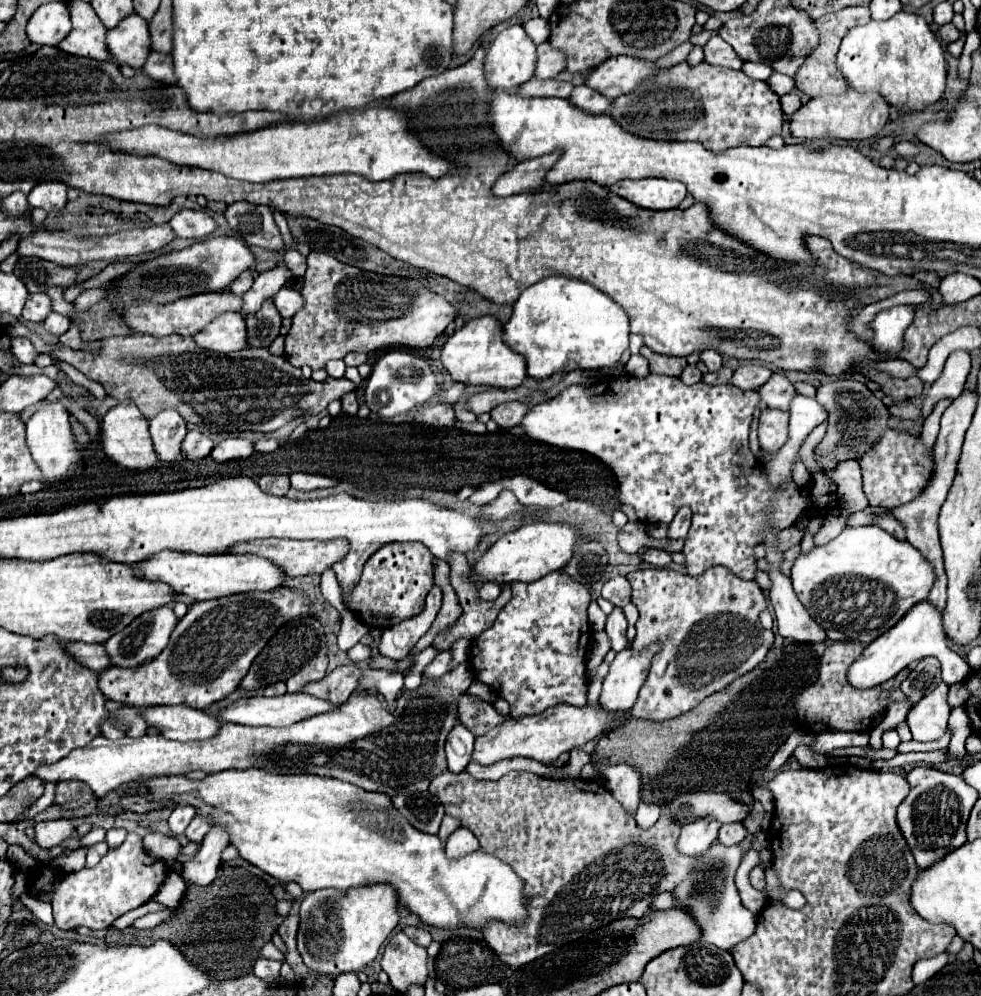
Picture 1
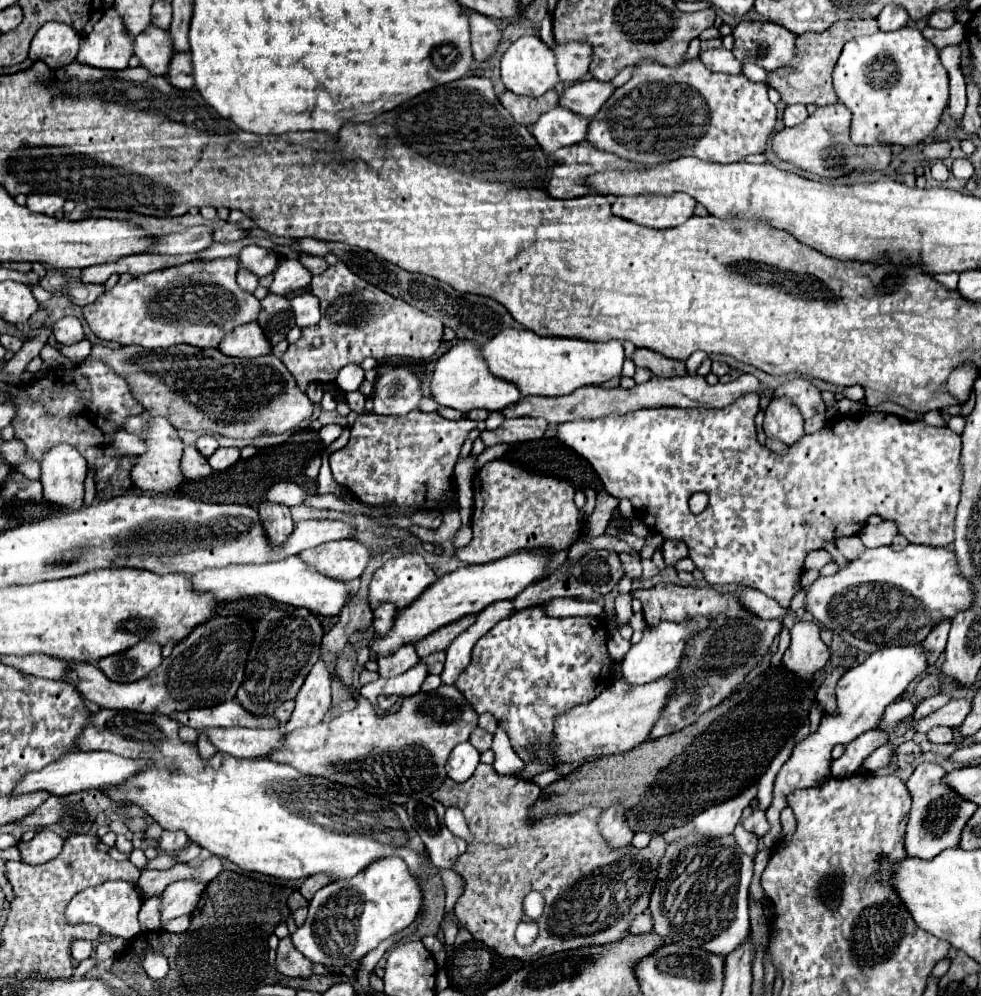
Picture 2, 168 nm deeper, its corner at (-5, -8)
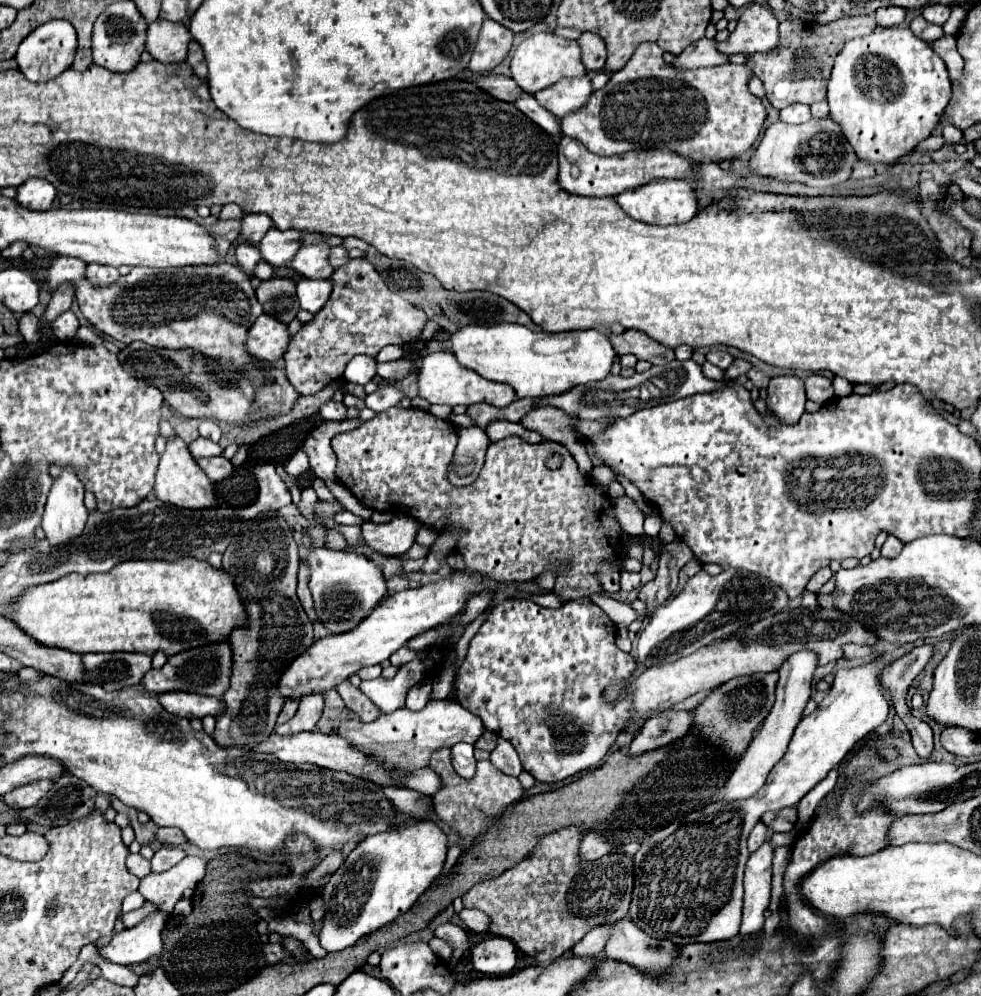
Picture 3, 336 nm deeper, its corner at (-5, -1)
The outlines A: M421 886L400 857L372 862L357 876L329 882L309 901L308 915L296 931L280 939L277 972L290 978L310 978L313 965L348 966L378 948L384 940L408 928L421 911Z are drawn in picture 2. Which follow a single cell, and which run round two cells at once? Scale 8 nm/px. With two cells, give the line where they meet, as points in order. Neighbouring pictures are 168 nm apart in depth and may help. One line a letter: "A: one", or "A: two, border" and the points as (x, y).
A: two, border (291, 935), (292, 944), (312, 965)

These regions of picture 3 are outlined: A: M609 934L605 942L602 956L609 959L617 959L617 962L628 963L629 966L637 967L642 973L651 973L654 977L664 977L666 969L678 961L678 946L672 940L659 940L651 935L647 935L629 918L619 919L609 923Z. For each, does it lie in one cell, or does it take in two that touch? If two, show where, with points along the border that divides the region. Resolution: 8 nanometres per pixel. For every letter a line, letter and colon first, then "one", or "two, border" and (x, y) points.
A: one

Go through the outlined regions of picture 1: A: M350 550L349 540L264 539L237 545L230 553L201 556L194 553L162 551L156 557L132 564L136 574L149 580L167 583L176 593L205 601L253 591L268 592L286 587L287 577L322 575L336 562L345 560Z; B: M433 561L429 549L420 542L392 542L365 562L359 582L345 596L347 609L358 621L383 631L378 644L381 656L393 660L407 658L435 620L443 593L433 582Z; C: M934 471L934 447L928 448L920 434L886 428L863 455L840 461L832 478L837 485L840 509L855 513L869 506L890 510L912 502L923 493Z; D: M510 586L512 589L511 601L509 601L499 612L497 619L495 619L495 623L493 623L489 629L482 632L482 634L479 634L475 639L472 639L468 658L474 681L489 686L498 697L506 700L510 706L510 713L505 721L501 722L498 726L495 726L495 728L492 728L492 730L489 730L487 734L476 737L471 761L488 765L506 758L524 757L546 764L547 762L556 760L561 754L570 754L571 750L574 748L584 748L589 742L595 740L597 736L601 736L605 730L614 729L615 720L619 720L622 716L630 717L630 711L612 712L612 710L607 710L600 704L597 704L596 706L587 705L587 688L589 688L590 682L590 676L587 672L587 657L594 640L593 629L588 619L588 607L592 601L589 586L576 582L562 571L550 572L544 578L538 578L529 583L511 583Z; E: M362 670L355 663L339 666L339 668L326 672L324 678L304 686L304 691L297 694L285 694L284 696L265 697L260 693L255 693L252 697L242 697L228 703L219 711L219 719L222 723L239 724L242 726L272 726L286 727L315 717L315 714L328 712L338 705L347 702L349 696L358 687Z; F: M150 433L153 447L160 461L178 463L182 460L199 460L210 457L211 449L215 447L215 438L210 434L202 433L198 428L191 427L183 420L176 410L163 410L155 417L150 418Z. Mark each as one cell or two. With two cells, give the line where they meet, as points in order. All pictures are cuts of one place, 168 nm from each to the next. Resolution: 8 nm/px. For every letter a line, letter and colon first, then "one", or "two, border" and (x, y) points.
A: two, border (230, 552), (262, 555), (280, 565), (288, 575)
B: two, border (434, 585), (426, 595), (423, 607), (418, 613), (387, 627), (383, 631)
C: two, border (855, 459), (861, 474), (862, 491), (870, 505)
D: two, border (586, 705), (557, 703), (539, 713), (516, 718), (508, 717)
E: two, border (303, 692), (326, 699), (337, 705)
F: two, border (189, 427), (181, 442), (181, 448), (186, 458)

